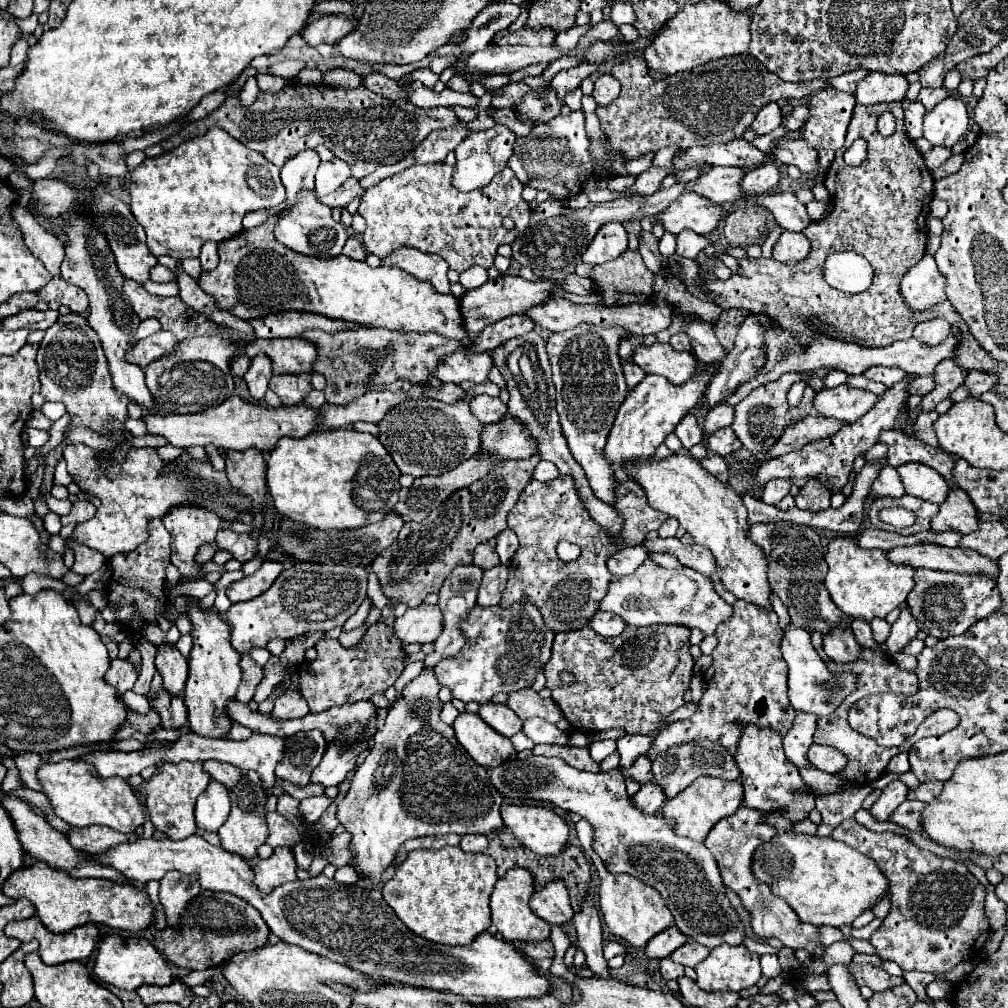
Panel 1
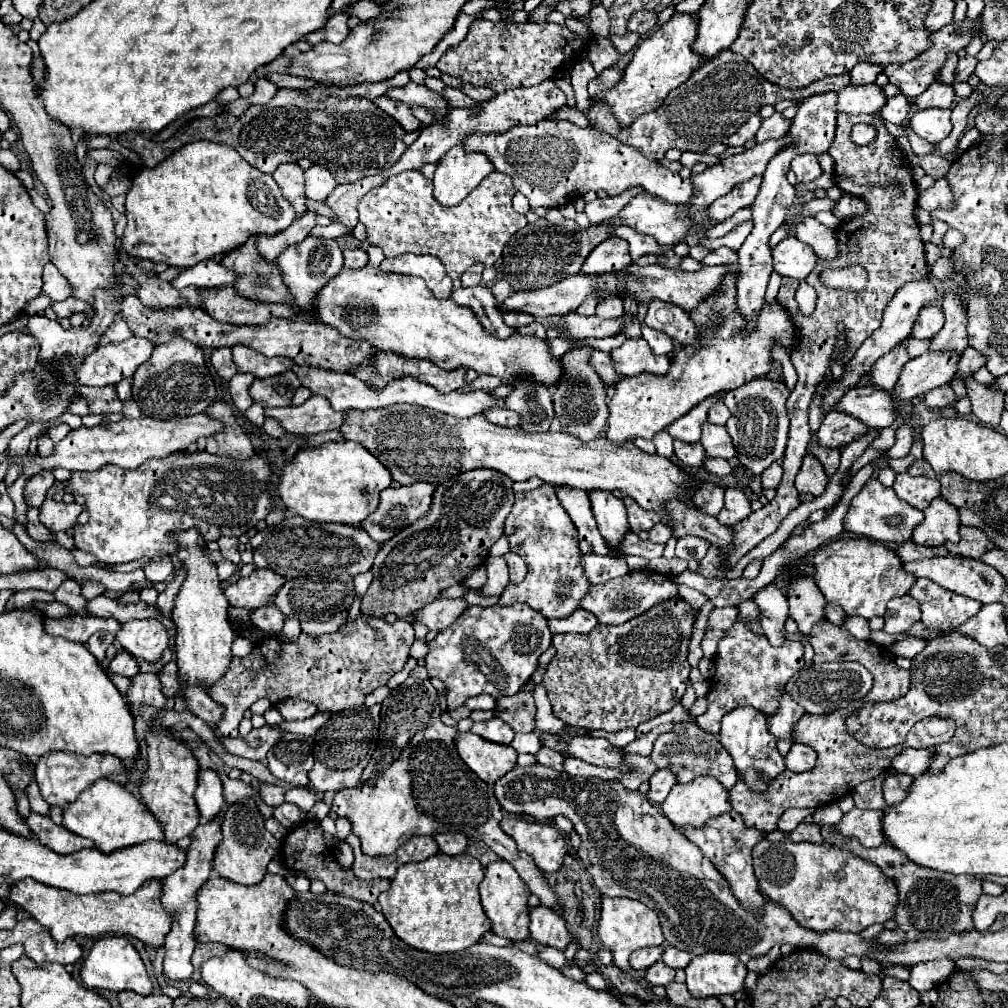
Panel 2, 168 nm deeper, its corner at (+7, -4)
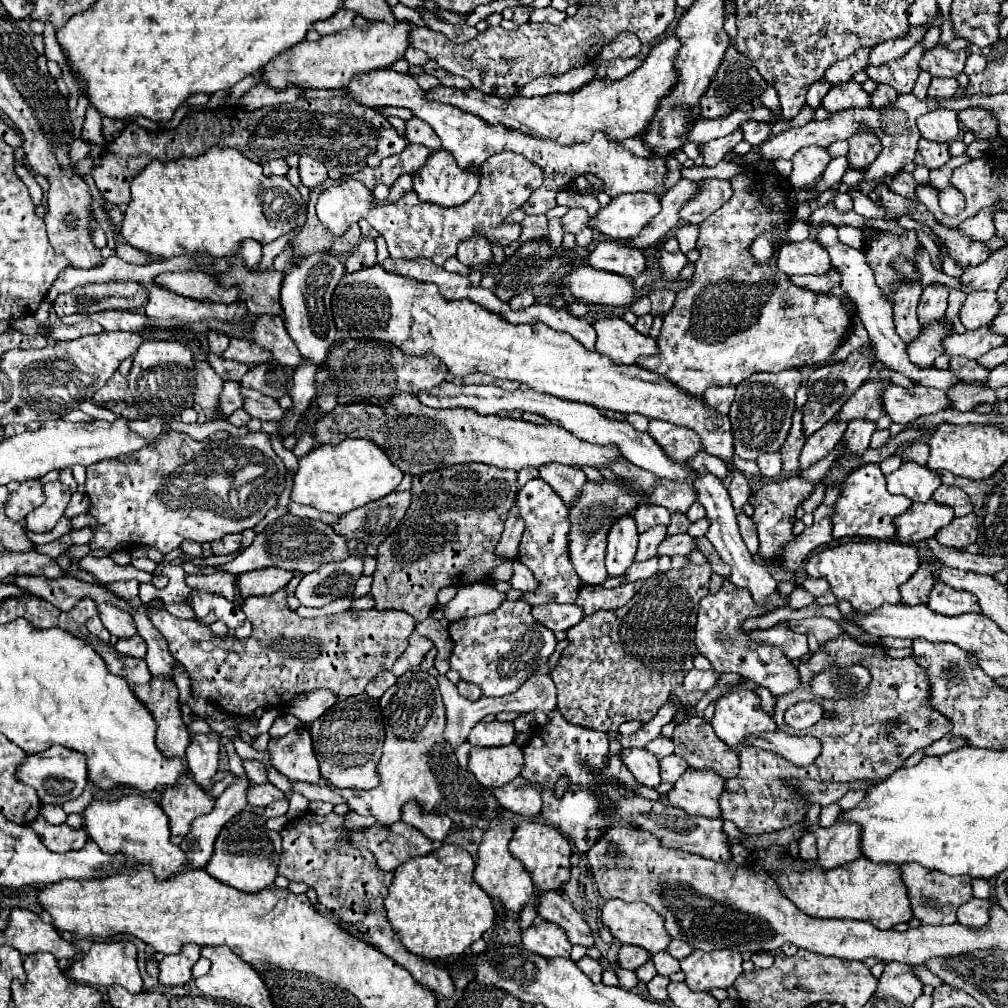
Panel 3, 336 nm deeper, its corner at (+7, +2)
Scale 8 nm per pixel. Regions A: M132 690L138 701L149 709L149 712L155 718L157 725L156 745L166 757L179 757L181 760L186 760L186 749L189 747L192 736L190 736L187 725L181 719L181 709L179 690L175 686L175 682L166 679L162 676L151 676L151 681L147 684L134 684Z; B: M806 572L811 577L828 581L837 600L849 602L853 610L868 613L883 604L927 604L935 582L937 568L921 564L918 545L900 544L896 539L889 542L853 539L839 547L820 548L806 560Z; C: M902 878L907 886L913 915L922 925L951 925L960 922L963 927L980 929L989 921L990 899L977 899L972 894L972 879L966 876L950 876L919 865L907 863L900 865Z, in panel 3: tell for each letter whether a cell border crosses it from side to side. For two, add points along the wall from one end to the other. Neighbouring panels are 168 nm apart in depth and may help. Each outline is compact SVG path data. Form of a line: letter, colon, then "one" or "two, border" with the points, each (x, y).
A: one
B: two, border (920, 563), (919, 568), (899, 587), (901, 601)
C: two, border (973, 898), (971, 897), (956, 910), (957, 920)

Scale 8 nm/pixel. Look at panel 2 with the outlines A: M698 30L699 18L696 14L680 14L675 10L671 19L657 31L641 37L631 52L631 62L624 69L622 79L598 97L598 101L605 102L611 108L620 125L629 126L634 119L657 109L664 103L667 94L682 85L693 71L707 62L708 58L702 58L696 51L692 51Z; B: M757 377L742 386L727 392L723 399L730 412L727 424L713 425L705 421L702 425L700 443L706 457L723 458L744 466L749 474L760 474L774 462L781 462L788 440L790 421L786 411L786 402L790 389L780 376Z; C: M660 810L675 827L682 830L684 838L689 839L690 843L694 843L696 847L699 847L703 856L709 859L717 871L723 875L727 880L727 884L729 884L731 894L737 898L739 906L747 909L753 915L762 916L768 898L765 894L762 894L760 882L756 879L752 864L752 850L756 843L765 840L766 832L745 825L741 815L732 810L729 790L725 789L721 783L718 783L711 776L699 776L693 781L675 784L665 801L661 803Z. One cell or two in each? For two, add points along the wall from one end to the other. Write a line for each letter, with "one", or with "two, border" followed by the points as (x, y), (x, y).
A: one
B: two, border (724, 426), (734, 446), (735, 460)
C: two, border (731, 810), (728, 809), (714, 816), (701, 826), (694, 827), (688, 825), (681, 829)

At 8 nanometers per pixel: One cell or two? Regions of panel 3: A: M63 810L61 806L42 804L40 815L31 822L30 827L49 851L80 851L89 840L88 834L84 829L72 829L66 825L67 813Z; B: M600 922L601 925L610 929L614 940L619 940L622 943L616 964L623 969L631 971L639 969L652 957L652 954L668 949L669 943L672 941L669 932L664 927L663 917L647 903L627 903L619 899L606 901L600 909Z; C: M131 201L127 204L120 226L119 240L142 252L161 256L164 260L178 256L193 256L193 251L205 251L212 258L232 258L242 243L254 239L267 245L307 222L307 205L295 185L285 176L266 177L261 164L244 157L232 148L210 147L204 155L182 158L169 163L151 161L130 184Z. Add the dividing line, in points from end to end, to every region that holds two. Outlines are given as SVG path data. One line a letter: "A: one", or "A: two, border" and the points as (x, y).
A: two, border (40, 815), (51, 823), (64, 824)
B: two, border (622, 944), (640, 946), (651, 954)
C: one

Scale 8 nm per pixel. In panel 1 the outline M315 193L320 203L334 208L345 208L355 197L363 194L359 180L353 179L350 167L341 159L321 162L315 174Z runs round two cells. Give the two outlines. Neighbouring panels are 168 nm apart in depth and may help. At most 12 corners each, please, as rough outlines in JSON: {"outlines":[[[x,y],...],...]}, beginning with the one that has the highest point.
{"outlines":[[[341,159],[321,162],[316,196],[337,191],[350,176]],[[350,176],[337,191],[319,197],[320,203],[345,208],[363,194],[359,180]]]}

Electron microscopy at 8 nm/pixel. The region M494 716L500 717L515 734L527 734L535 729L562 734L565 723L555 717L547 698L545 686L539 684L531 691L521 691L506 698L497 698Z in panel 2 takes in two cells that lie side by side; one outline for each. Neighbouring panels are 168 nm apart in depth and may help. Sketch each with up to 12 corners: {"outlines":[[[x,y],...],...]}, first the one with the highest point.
{"outlines":[[[545,686],[533,690],[536,729],[562,734],[566,727],[553,715]],[[533,692],[497,698],[494,716],[515,734],[536,729]]]}

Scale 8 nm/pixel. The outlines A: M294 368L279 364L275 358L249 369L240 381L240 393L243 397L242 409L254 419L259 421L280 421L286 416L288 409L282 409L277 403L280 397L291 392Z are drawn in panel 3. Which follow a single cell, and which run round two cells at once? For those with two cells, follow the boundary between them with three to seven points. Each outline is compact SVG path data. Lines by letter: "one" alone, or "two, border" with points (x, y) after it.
A: two, border (240, 386), (256, 389), (276, 400)

